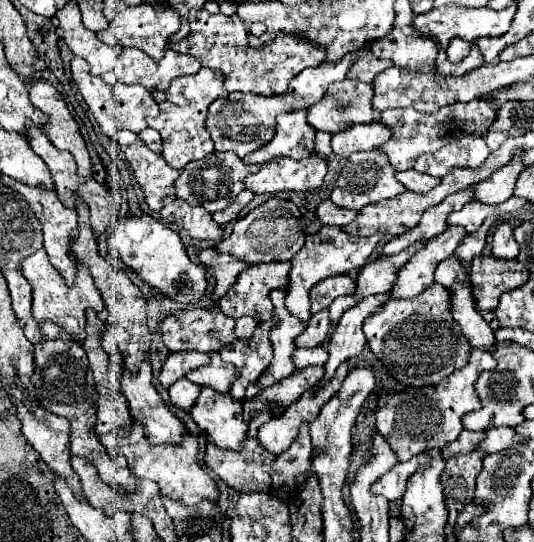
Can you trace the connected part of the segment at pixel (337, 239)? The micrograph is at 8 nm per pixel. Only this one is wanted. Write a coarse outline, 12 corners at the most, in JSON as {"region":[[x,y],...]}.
{"region":[[322,226],[292,258],[286,308],[310,320],[310,288],[362,268],[382,234]]}

